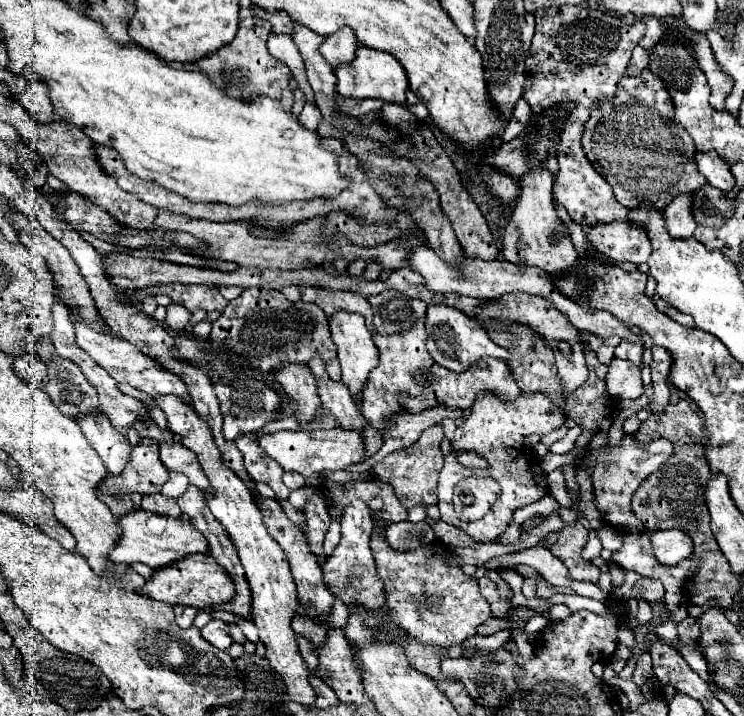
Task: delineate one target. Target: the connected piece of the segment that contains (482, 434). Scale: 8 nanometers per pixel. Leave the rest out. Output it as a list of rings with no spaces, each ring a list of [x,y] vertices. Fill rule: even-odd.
[[[480,392],[478,398],[476,398],[476,404],[470,410],[468,420],[460,428],[456,428],[456,436],[452,440],[454,454],[446,456],[444,468],[440,470],[440,482],[438,482],[438,492],[440,492],[440,500],[438,500],[440,520],[444,520],[444,522],[448,522],[452,526],[462,528],[476,542],[496,540],[506,530],[506,526],[510,524],[512,514],[516,509],[528,506],[528,504],[540,500],[544,494],[548,494],[546,474],[542,472],[536,454],[524,448],[524,438],[528,434],[532,434],[532,432],[536,432],[536,434],[550,434],[552,430],[564,426],[564,422],[566,422],[564,412],[554,404],[554,400],[550,396],[544,396],[542,392],[532,394],[532,396],[520,394],[512,402],[496,400],[496,396],[492,396],[492,392]],[[456,450],[466,450],[466,452],[480,454],[488,462],[488,468],[478,470],[464,468],[456,460]],[[474,471],[476,471],[474,476],[494,479],[501,487],[501,494],[490,507],[490,512],[486,514],[486,518],[482,518],[478,522],[466,524],[466,522],[458,520],[458,516],[454,512],[454,506],[452,506],[454,472]]]

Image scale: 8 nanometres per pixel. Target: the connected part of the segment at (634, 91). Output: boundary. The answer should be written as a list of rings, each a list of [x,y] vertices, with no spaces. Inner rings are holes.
[[[648,68],[640,76],[624,76],[618,82],[614,100],[590,112],[582,144],[590,162],[626,208],[636,208],[642,200],[652,200],[656,208],[664,210],[678,194],[696,192],[706,184],[692,160],[696,146],[688,132],[674,122],[674,106],[668,90]]]

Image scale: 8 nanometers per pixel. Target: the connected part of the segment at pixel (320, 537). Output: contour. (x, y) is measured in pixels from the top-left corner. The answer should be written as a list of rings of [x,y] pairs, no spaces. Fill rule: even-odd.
[[[306,502],[304,504],[304,514],[306,514],[306,522],[308,522],[306,540],[310,544],[310,550],[316,556],[324,556],[322,542],[324,542],[324,534],[328,530],[328,524],[330,524],[328,508],[324,504],[318,504],[318,502]]]

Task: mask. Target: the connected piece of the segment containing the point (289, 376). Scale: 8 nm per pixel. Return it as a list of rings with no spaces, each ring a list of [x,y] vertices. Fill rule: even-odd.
[[[282,364],[274,372],[282,390],[298,402],[296,420],[310,422],[320,408],[320,398],[316,392],[316,380],[306,364]]]

